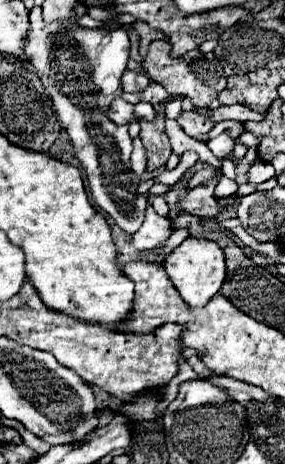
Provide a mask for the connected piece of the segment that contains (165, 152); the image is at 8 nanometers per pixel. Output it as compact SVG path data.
M157 105L155 109L157 109L155 123L139 121L139 125L141 125L139 139L143 141L145 155L147 155L147 171L155 171L155 169L163 167L171 155L171 145L165 135L165 129L163 129L163 119L165 119L163 105Z

